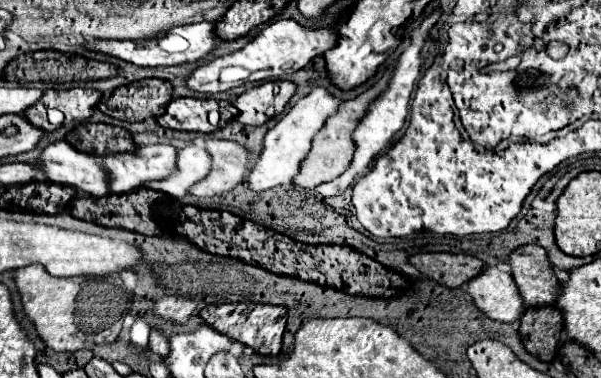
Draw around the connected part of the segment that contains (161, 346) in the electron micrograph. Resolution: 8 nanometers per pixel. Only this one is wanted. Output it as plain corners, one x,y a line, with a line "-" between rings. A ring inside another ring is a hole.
160,329
150,331
150,349
162,357
168,353
168,339
166,339
164,331
160,331

